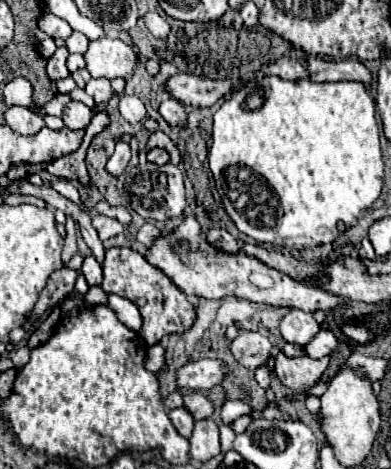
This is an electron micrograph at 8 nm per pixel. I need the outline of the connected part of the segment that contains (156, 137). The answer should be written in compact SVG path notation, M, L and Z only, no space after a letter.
M156 130L156 132L150 134L148 148L164 148L170 154L170 162L174 162L174 164L180 162L180 152L178 152L176 144L164 132L160 132L160 130Z

